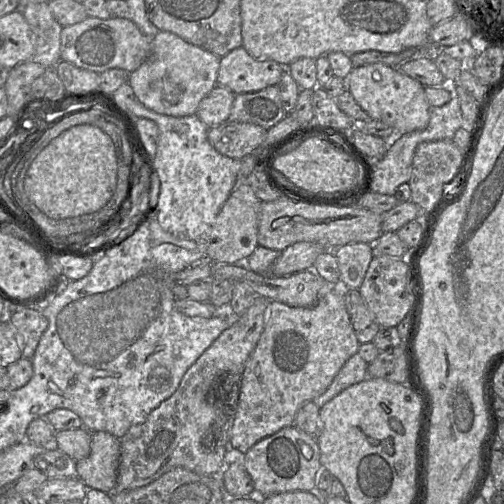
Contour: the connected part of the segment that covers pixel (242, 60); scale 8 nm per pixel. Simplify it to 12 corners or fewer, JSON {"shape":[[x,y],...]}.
{"shape":[[242,46],[220,58],[217,85],[235,95],[276,86],[286,68]]}

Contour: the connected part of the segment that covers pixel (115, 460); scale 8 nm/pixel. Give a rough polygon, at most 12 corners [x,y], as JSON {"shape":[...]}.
{"shape":[[91,433],[90,454],[76,462],[87,488],[114,492],[120,439]]}

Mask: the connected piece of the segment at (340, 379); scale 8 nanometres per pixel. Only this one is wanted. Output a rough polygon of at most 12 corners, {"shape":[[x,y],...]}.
{"shape":[[358,352],[329,387],[313,400],[321,408],[347,387],[366,379],[368,364]]}

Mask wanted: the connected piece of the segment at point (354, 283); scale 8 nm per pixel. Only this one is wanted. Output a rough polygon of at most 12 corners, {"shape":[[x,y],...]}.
{"shape":[[373,245],[334,251],[340,287],[358,289],[373,259]]}

